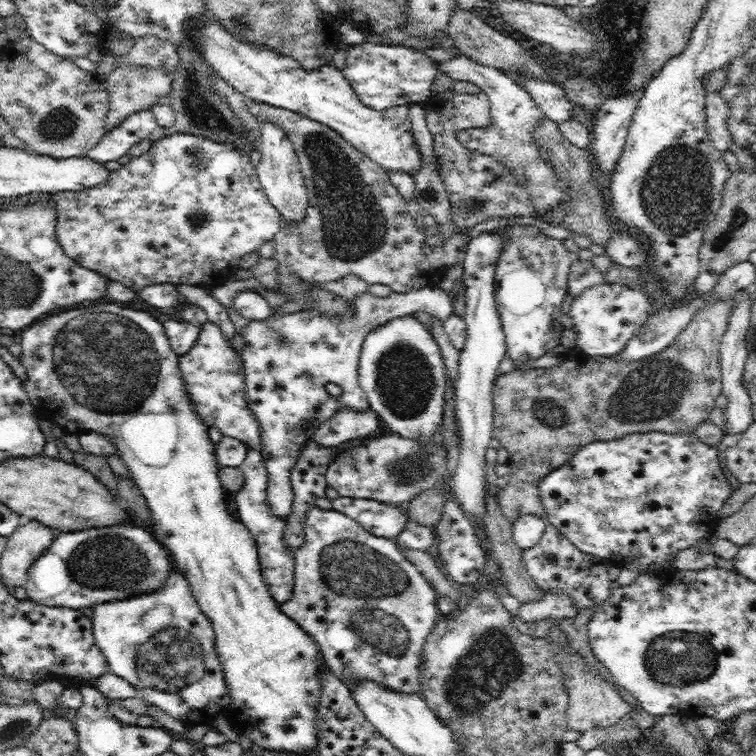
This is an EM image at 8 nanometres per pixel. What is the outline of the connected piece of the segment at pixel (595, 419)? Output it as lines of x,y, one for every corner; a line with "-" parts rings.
733,297
706,303
695,312
672,346
646,359
624,362
614,357
591,357
575,349
568,351
563,363
553,368
515,368
509,373
499,374
493,386
493,438
500,440
501,448
509,453
508,483
500,490
498,504
510,524
520,515
545,516
539,480
566,464
582,446
594,440
616,440
632,432
694,432
700,423
708,420
716,397
723,394
719,348
732,306

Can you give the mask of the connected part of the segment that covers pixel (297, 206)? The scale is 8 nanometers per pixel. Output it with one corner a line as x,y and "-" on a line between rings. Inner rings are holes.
262,123
260,134
261,159
255,166
257,177
263,186
268,201
280,212
285,224
300,222
308,209
309,199
304,184
304,177
301,173
300,163
288,135
280,126
274,123

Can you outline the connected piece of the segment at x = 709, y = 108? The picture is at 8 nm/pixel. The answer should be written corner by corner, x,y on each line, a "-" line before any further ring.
718,91
707,93
705,104
708,137
720,152
724,152
734,142
732,134
728,131
728,120
731,117
730,105

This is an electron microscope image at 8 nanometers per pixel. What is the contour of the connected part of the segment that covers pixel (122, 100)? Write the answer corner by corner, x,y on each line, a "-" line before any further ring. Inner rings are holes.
124,62
108,75
101,77
109,92
109,111
106,118
105,133
120,126
133,112
144,111
158,101
166,99
172,91
171,74
164,69
148,69
138,65
124,65

